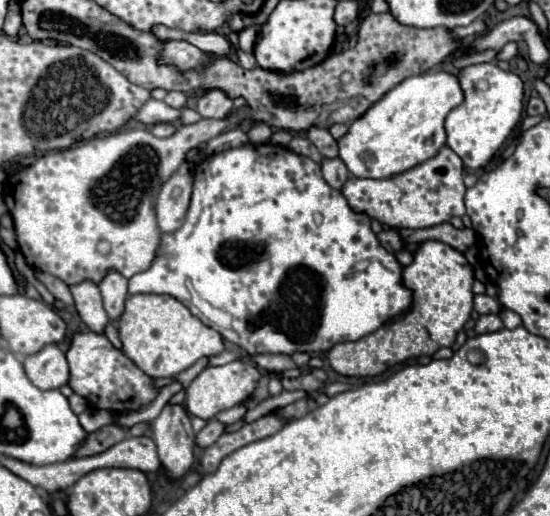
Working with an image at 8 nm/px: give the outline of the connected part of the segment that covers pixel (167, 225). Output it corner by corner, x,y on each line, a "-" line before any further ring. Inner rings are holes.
182,164
162,186
156,200
158,228
162,232
174,232
182,226
184,214
192,194
192,172
190,164

